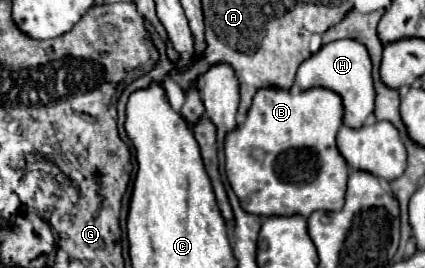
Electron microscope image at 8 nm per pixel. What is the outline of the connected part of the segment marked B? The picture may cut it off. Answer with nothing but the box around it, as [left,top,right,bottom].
[226,86,348,216]

